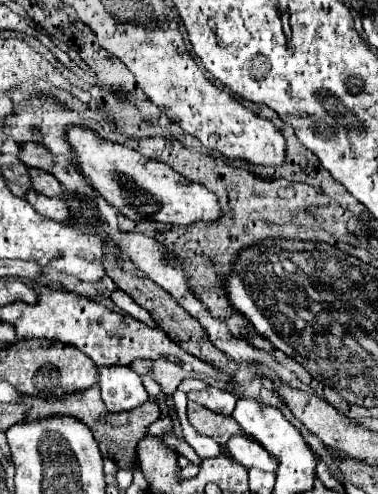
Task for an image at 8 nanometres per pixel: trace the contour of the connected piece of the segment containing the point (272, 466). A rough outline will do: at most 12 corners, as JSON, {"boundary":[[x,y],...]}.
{"boundary":[[231,436],[225,448],[245,468],[275,472],[279,460],[257,440]]}

